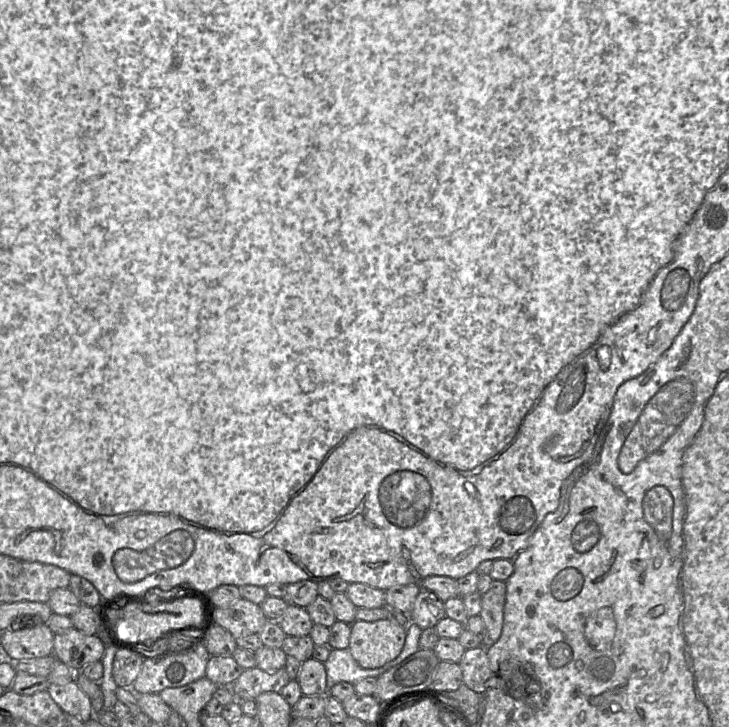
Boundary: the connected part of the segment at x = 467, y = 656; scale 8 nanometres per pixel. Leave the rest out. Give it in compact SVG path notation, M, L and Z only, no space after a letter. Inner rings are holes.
M481 646L466 650L459 665L463 683L478 693L484 693L491 677L487 649Z

